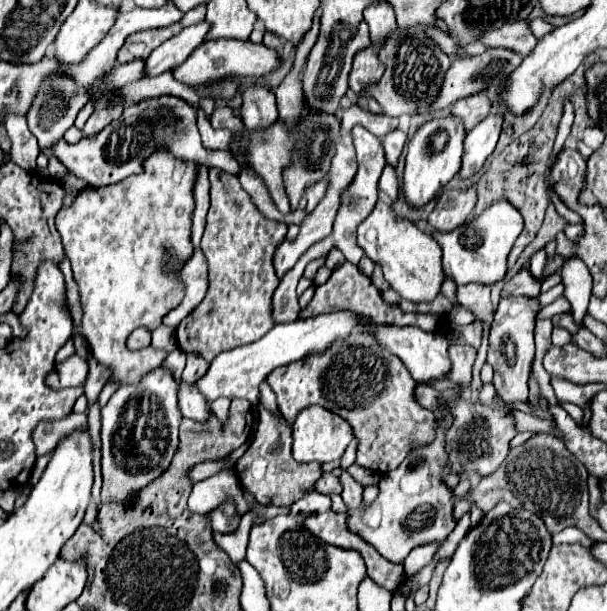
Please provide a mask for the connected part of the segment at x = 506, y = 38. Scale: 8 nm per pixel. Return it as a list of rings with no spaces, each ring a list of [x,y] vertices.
[[[510,23],[500,29],[488,29],[482,33],[482,39],[478,41],[482,41],[484,47],[490,47],[490,49],[504,47],[504,49],[520,53],[522,57],[530,55],[538,43],[538,39],[532,35],[526,23]]]

